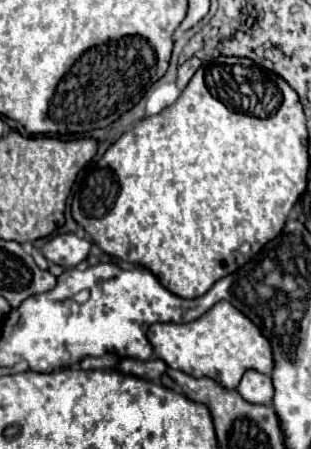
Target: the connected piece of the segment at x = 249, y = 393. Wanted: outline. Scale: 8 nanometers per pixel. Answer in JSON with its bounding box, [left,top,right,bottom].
[236,370,274,404]

